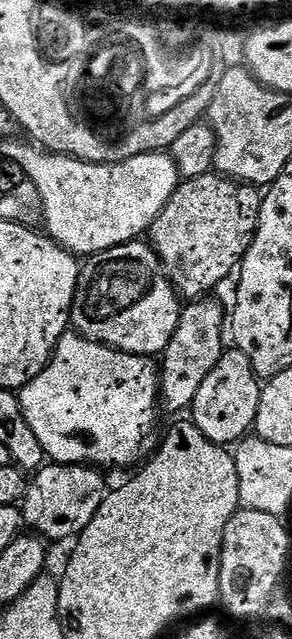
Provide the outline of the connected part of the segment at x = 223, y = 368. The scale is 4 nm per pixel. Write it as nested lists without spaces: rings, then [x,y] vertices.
[[[226,349],[219,364],[211,368],[211,376],[207,376],[199,392],[195,392],[191,420],[199,428],[199,432],[207,436],[207,440],[226,448],[232,447],[240,443],[256,427],[262,389],[262,379],[253,373],[247,356],[243,356],[239,349]]]

